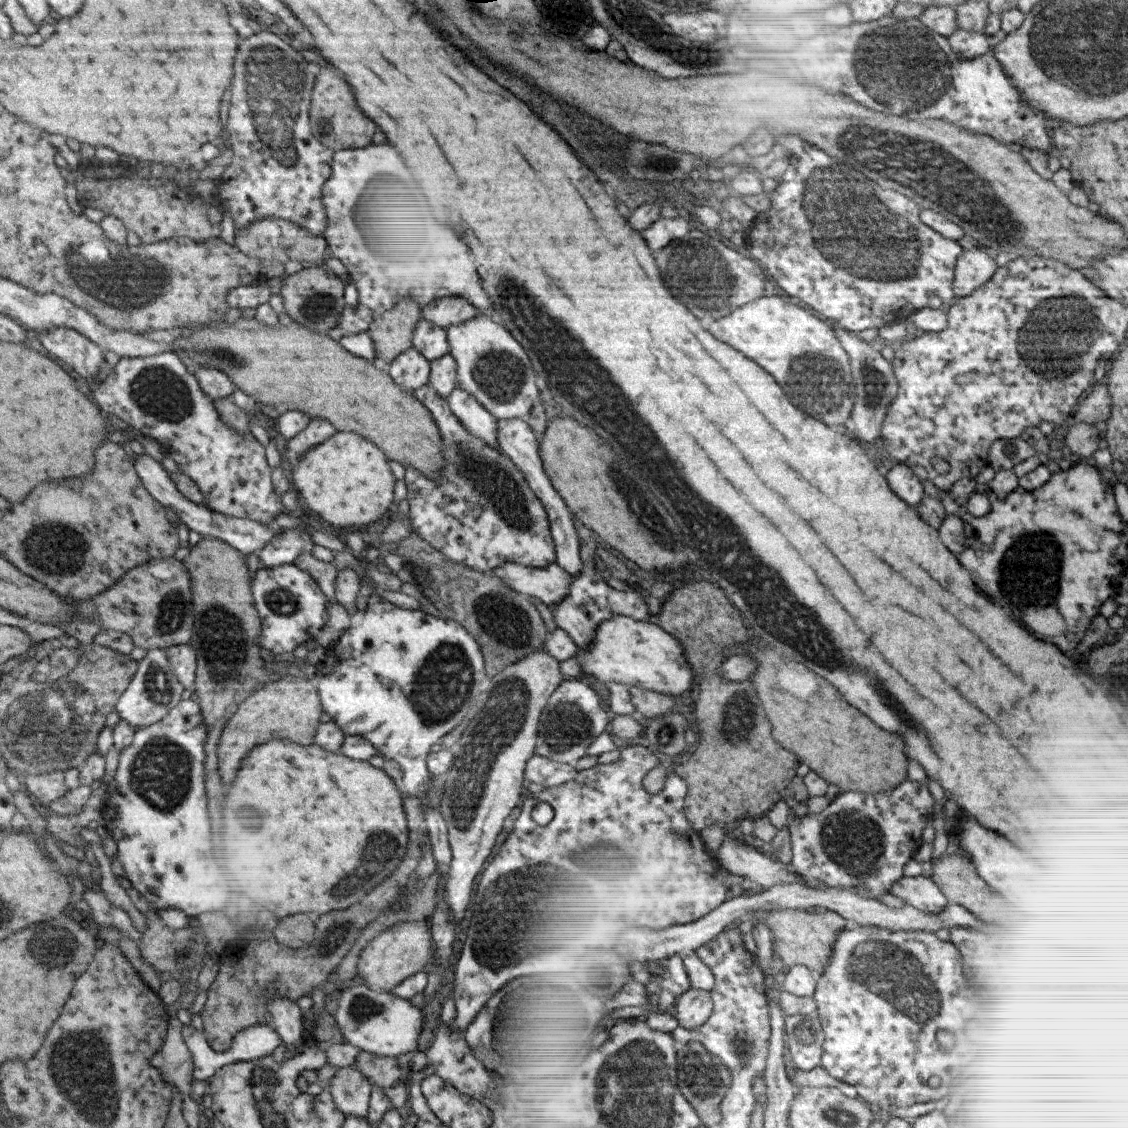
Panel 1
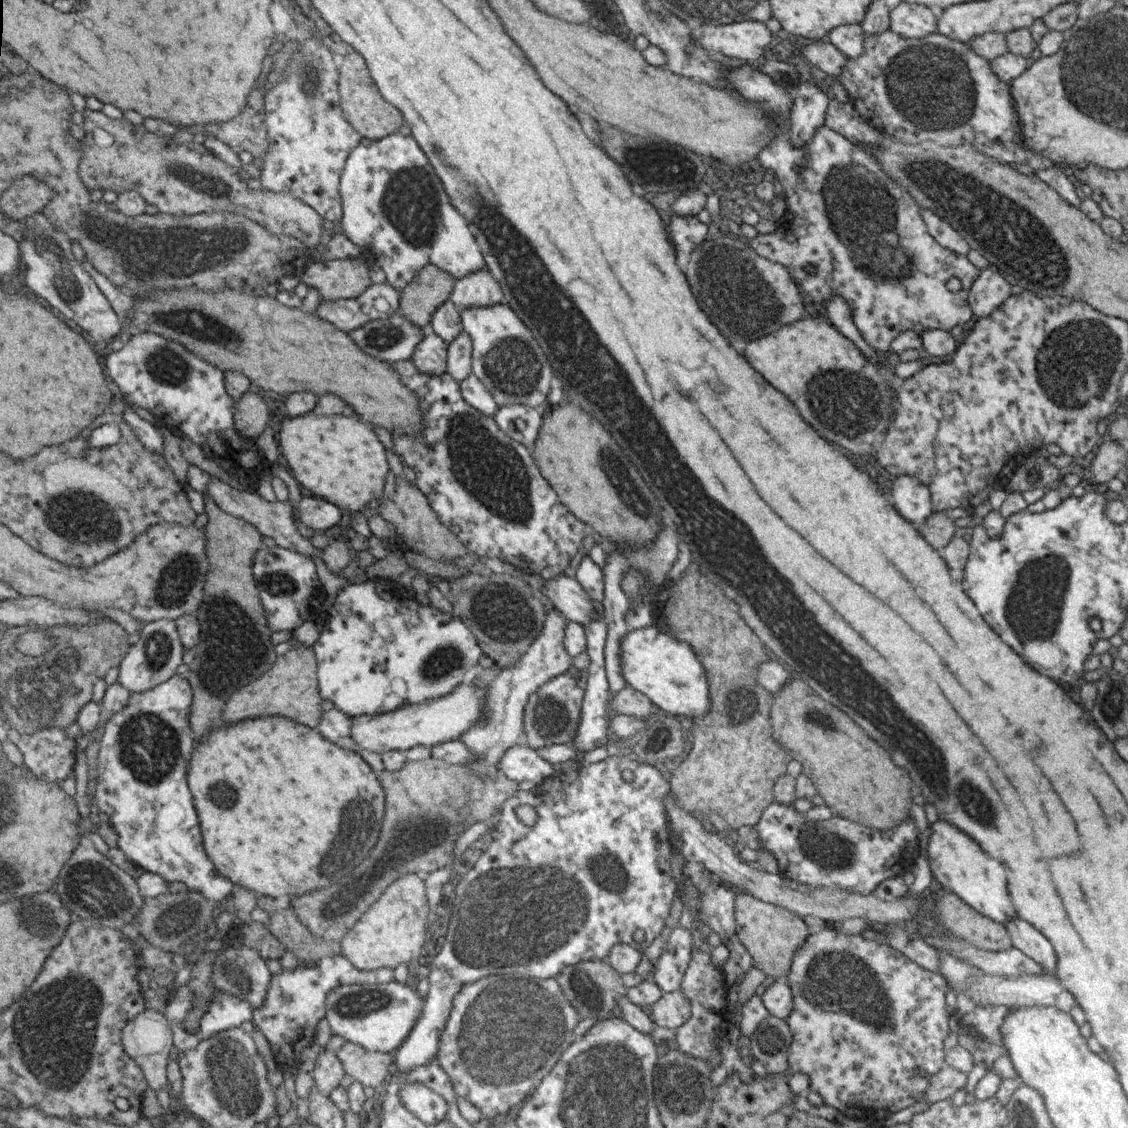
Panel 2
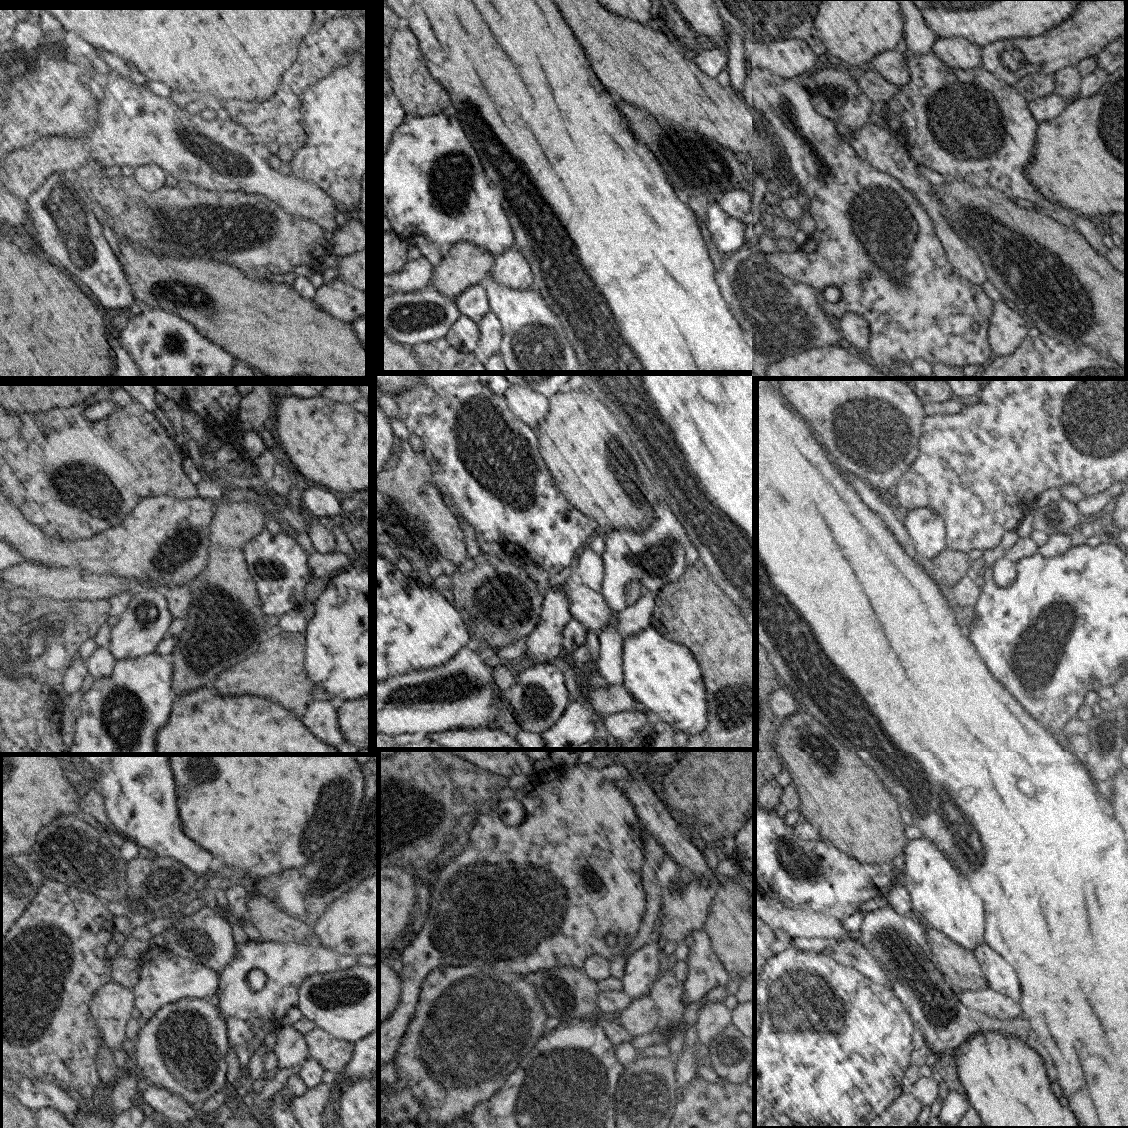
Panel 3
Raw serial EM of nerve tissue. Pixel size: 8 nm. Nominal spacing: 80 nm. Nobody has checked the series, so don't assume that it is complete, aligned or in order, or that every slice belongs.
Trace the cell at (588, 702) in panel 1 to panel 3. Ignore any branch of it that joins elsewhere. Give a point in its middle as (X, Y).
(538, 696)

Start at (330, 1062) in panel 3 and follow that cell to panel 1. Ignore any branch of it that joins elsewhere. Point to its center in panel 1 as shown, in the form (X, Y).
(383, 1073)

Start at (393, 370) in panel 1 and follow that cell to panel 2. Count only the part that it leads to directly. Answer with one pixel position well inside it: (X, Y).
(430, 355)

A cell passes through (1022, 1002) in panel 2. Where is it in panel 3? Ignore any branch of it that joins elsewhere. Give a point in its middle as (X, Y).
(899, 944)

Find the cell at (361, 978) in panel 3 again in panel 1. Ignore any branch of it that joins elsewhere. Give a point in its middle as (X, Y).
(379, 1022)

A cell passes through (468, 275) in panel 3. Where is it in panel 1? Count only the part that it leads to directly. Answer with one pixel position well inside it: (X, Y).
(393, 332)

